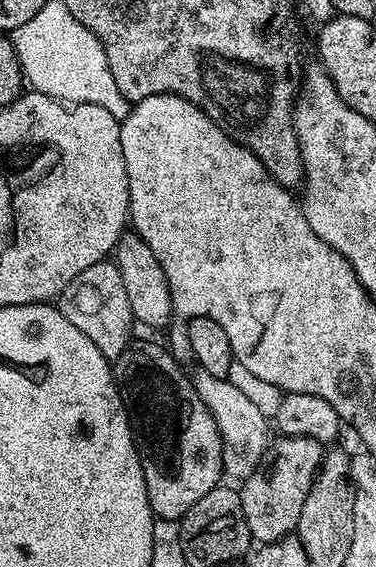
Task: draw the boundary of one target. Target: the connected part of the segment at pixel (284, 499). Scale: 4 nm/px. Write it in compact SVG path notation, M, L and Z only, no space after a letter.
M282 436L275 439L269 449L270 465L268 460L265 467L241 481L244 522L248 522L250 535L259 545L275 543L297 529L300 510L304 510L304 498L308 498L312 490L323 455L324 445L314 438Z

